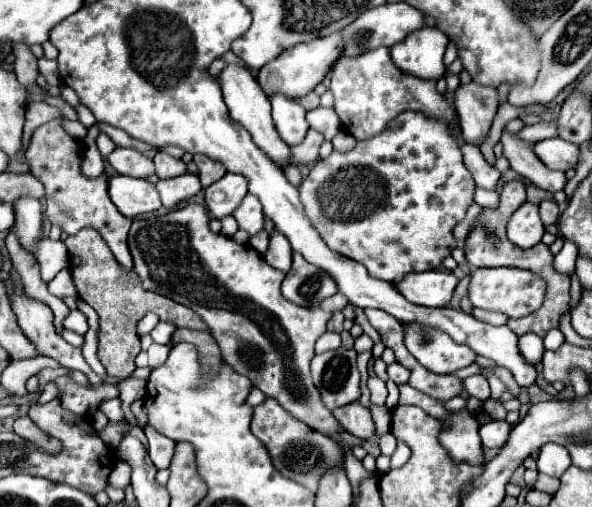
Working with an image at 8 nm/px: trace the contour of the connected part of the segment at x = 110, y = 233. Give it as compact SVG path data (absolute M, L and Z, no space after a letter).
M60 118L52 120L48 124L42 124L34 130L34 134L30 138L30 146L26 150L26 160L30 164L30 172L44 184L48 220L60 224L64 234L68 234L68 236L78 234L82 228L98 230L100 236L104 238L104 242L108 244L108 248L112 250L114 258L118 260L118 264L126 272L132 272L134 262L132 262L132 256L130 256L130 250L126 244L126 236L128 236L132 220L122 216L116 210L116 206L112 204L112 200L108 198L108 192L106 192L108 176L106 174L102 174L96 180L88 180L82 176L82 172L80 172L82 152L84 152L84 146L80 140L72 138L72 146L70 146L70 136L62 130Z

